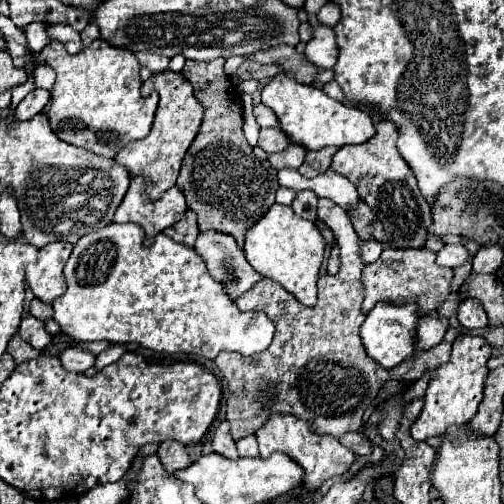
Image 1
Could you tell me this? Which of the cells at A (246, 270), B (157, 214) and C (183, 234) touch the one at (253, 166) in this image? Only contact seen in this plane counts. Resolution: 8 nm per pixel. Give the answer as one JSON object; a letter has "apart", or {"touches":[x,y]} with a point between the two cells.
{"A":{"touches":[224,232]},"B":{"touches":[183,195]},"C":{"touches":[196,218]}}

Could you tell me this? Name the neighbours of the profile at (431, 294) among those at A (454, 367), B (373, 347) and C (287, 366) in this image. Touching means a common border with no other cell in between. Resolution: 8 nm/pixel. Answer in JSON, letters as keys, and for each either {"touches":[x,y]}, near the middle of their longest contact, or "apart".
{"A":"apart","B":{"touches":[396,304]},"C":{"touches":[363,290]}}

